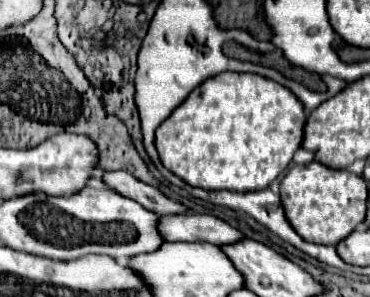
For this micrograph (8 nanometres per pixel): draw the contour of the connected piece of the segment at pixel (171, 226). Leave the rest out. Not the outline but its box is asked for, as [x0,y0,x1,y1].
[159,215,245,245]

